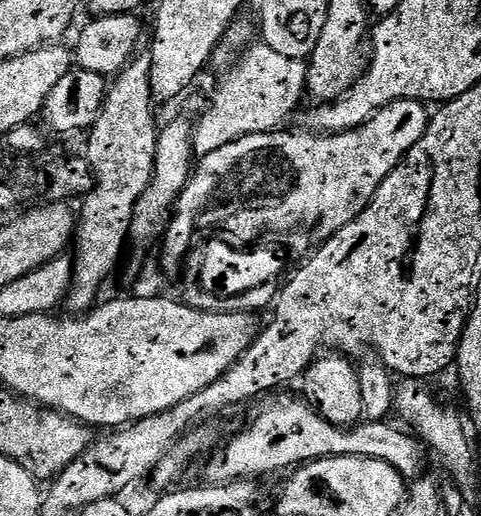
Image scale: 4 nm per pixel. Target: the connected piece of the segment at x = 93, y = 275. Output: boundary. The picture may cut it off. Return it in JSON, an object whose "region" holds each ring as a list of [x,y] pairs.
{"region":[[[135,56],[132,61],[118,73],[118,75],[109,83],[106,99],[102,105],[102,111],[98,113],[98,119],[88,131],[90,139],[86,142],[86,150],[84,150],[84,157],[90,161],[90,166],[94,170],[94,186],[91,188],[90,193],[85,198],[81,199],[79,209],[76,214],[76,229],[72,239],[72,251],[74,250],[74,258],[72,257],[72,273],[70,275],[70,290],[64,299],[64,306],[71,315],[77,316],[85,314],[94,309],[96,303],[99,301],[98,293],[102,290],[102,285],[110,278],[110,273],[118,266],[118,261],[122,258],[122,249],[127,249],[130,242],[130,225],[132,224],[132,216],[136,212],[136,204],[140,200],[140,196],[144,196],[144,192],[148,188],[148,184],[152,178],[154,165],[156,164],[156,148],[158,147],[158,131],[160,129],[160,122],[154,119],[154,106],[156,107],[156,99],[154,94],[150,91],[150,60],[146,56]]]}

